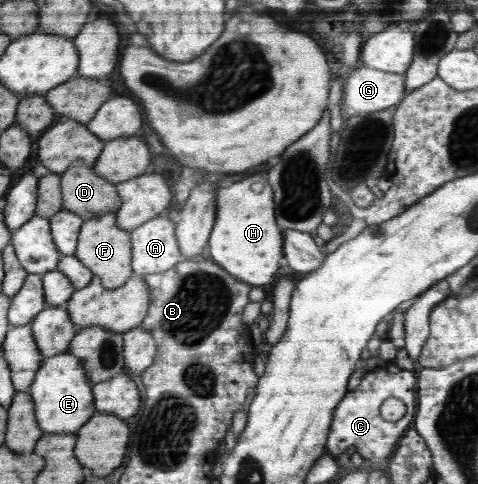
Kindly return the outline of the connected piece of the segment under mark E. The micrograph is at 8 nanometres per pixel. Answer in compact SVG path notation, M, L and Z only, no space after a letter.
M69 351L43 359L29 393L33 397L34 415L44 432L77 433L97 412L93 386L81 358Z

